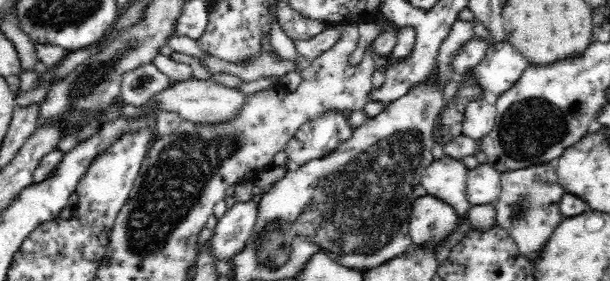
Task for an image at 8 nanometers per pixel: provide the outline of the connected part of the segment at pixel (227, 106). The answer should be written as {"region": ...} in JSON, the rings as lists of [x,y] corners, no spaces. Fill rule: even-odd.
{"region":[[[194,75],[184,81],[176,81],[162,91],[156,91],[144,103],[148,109],[158,109],[167,112],[176,112],[182,119],[194,123],[220,123],[230,119],[238,113],[238,107],[244,103],[246,93],[236,88],[230,88],[211,80],[194,78]]]}

